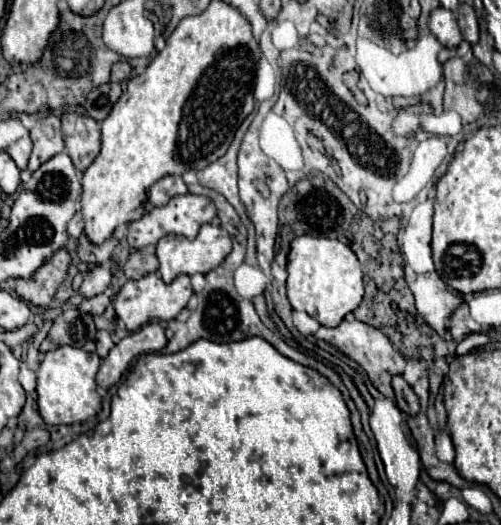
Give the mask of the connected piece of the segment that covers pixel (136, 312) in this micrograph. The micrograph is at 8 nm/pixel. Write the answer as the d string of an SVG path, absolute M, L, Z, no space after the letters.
M149 273L143 279L137 281L127 281L121 291L115 297L115 311L117 311L117 319L129 329L129 331L139 331L141 325L145 325L151 319L175 319L187 305L189 297L193 295L191 283L189 283L189 275L179 275L173 283L163 283L161 277L157 277L155 273Z

